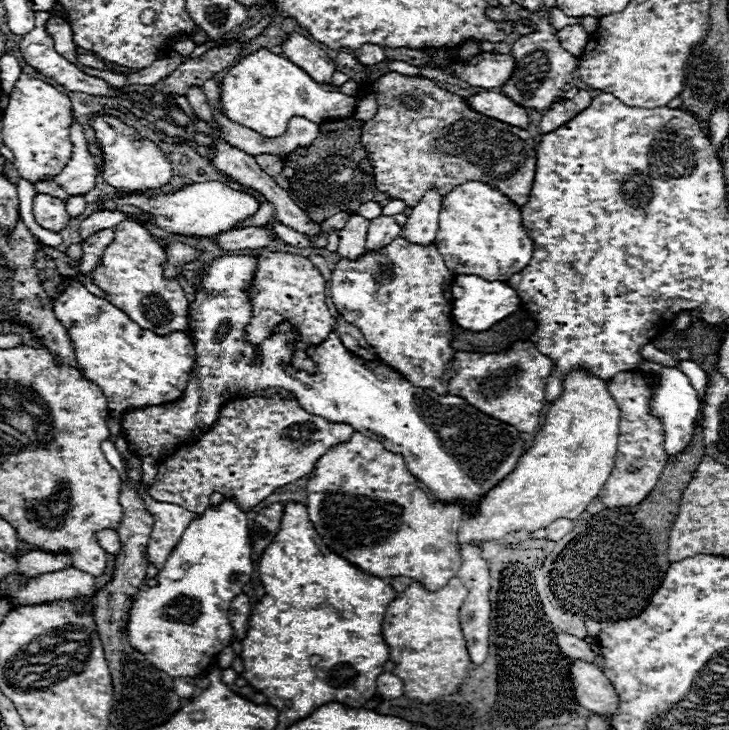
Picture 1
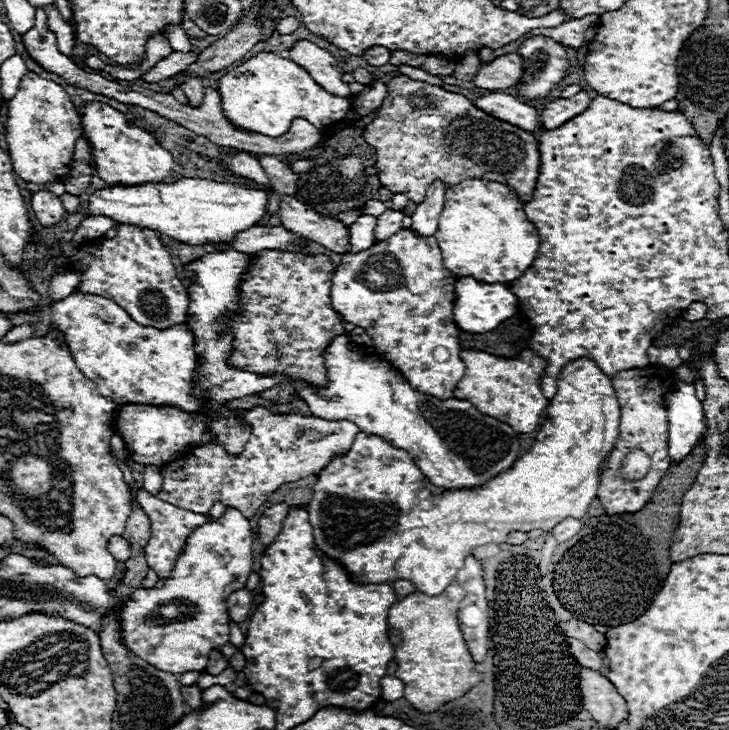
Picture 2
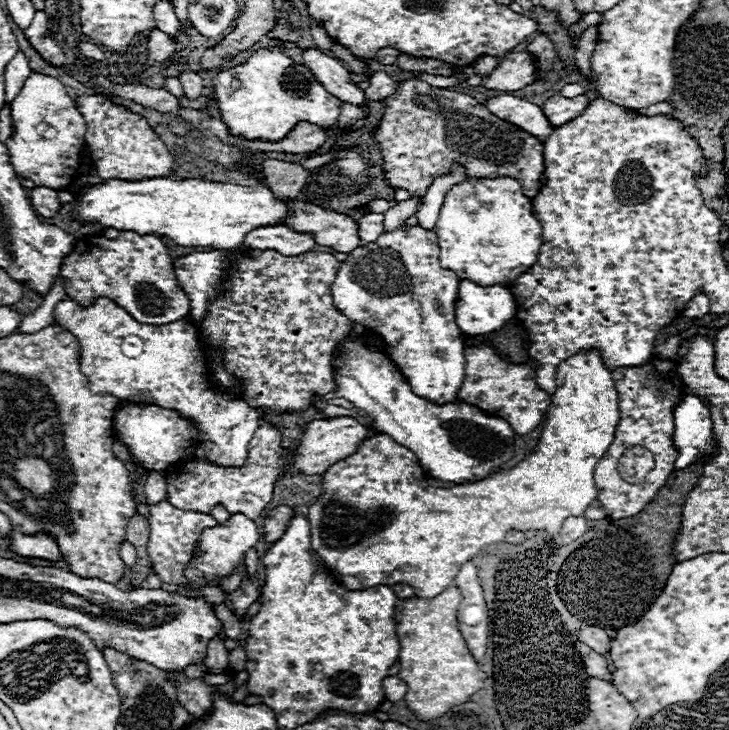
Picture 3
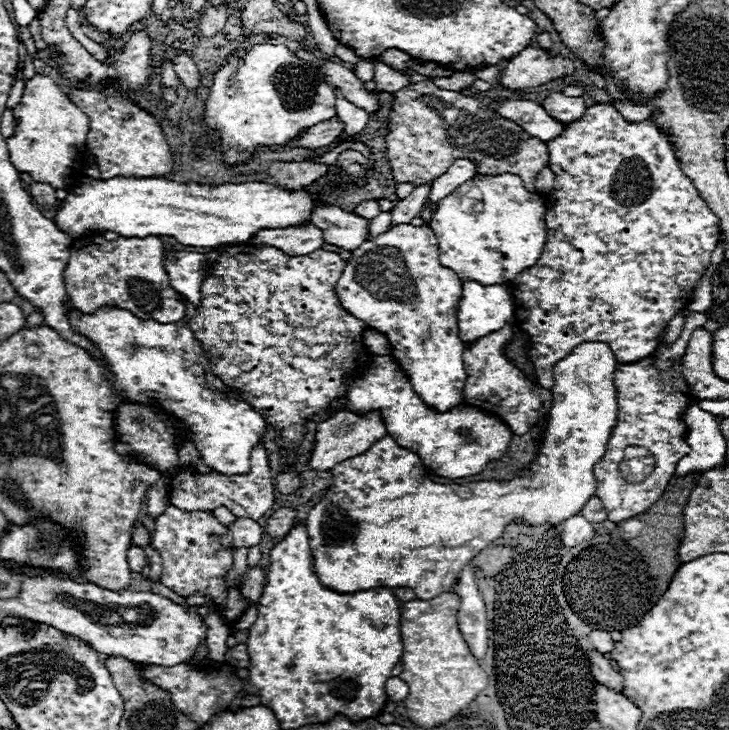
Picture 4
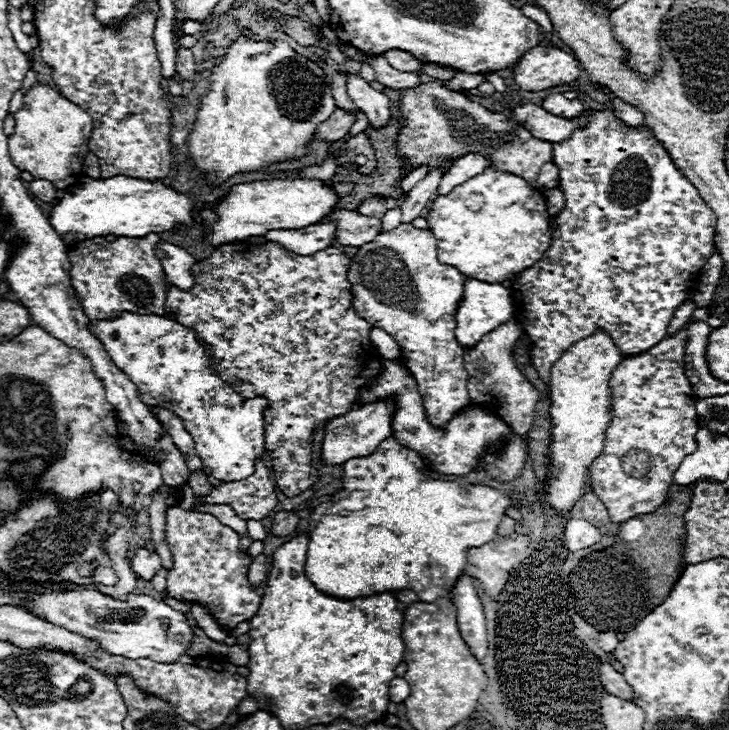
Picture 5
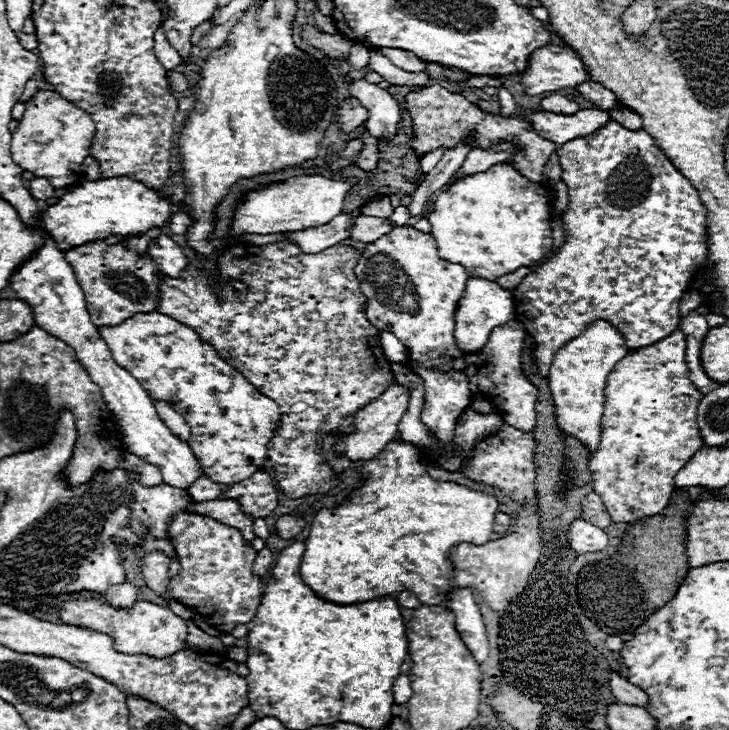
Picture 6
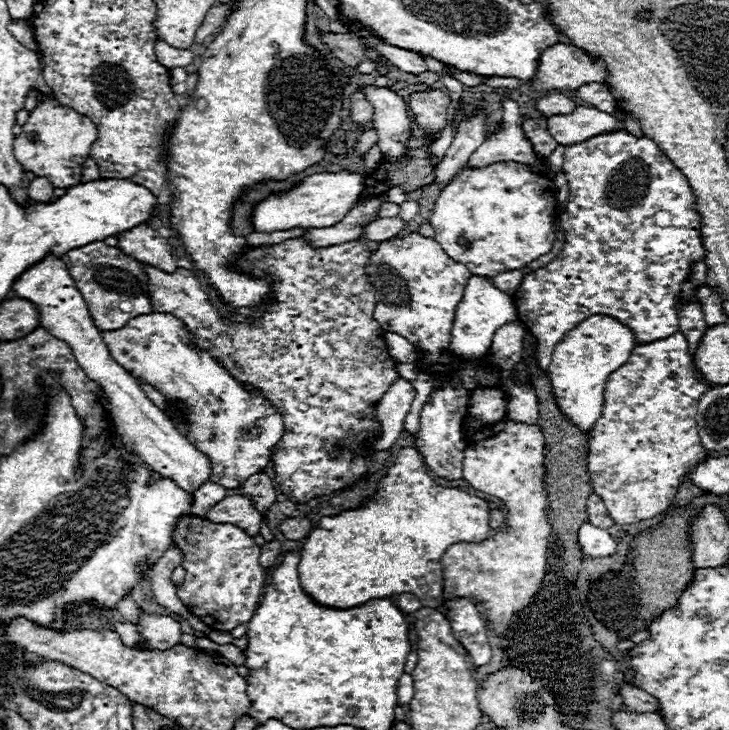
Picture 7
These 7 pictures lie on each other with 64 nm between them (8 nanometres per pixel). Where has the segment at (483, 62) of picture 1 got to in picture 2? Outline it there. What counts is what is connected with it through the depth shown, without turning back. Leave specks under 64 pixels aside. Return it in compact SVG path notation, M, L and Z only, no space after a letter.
M506 54L490 64L480 64L474 84L484 90L506 90L520 84L522 74L524 74L522 56Z

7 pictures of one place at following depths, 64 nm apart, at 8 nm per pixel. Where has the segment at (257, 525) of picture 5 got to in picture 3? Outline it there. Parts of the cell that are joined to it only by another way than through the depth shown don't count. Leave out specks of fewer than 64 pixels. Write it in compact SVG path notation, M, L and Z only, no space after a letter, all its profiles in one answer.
M232 514L232 518L216 528L206 528L200 536L200 556L186 566L186 576L188 580L192 580L192 588L202 588L206 586L210 580L220 580L222 576L230 574L232 568L240 562L244 562L244 554L256 546L256 542L260 540L260 532L258 532L258 526L242 516L242 514Z

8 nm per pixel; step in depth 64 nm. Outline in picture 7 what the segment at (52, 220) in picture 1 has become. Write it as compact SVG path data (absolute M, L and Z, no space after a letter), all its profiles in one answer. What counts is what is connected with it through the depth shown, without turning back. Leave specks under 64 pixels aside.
M36 176L26 188L26 192L34 202L48 202L54 198L54 186L44 176Z

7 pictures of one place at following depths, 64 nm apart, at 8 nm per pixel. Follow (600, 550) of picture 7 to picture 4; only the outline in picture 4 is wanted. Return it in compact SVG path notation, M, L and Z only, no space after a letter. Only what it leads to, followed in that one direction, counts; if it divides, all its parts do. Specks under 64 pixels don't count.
M572 516L562 522L560 534L562 534L562 544L566 548L574 548L580 542L590 540L594 536L594 528L590 522L584 520L584 516Z

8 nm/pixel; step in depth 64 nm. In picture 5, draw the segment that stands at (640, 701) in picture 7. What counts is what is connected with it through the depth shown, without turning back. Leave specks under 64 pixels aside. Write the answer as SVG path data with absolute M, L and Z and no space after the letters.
M604 662L600 664L600 682L604 684L604 688L608 692L612 692L614 696L618 696L620 700L634 700L632 686L610 664L604 664Z

